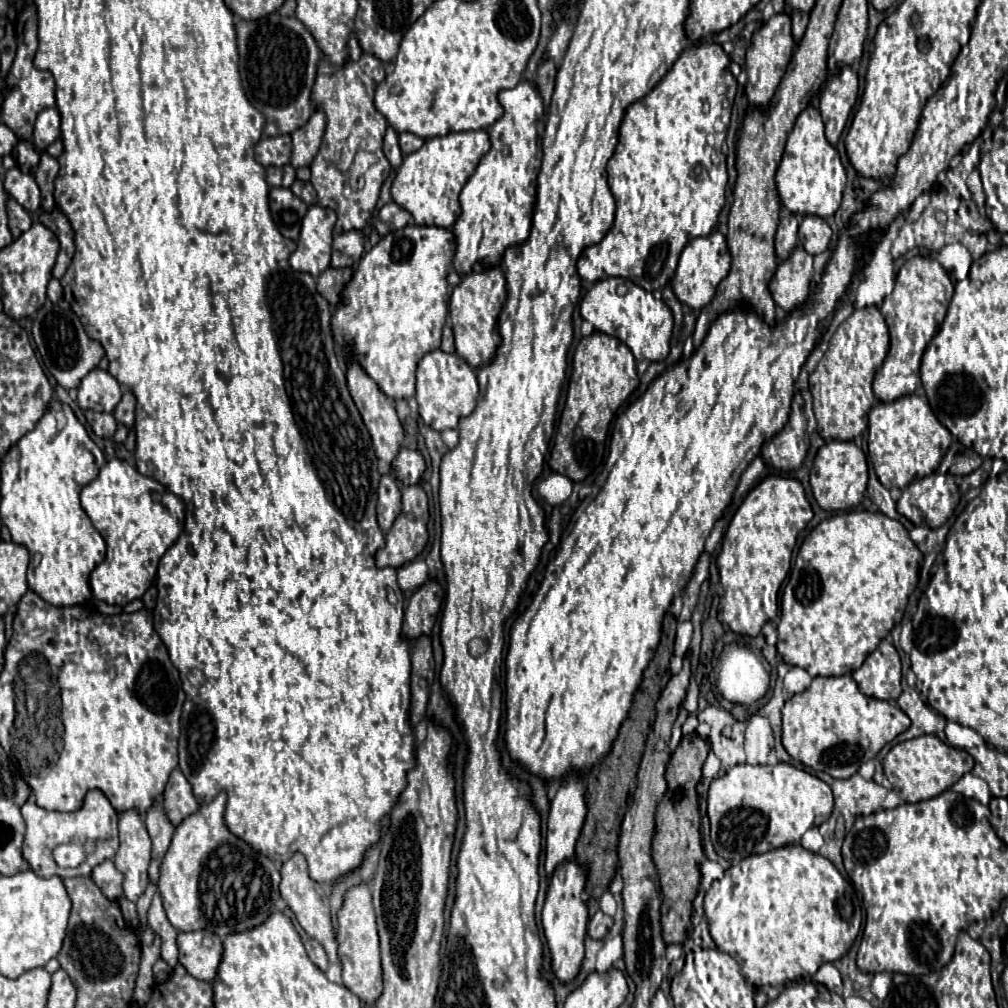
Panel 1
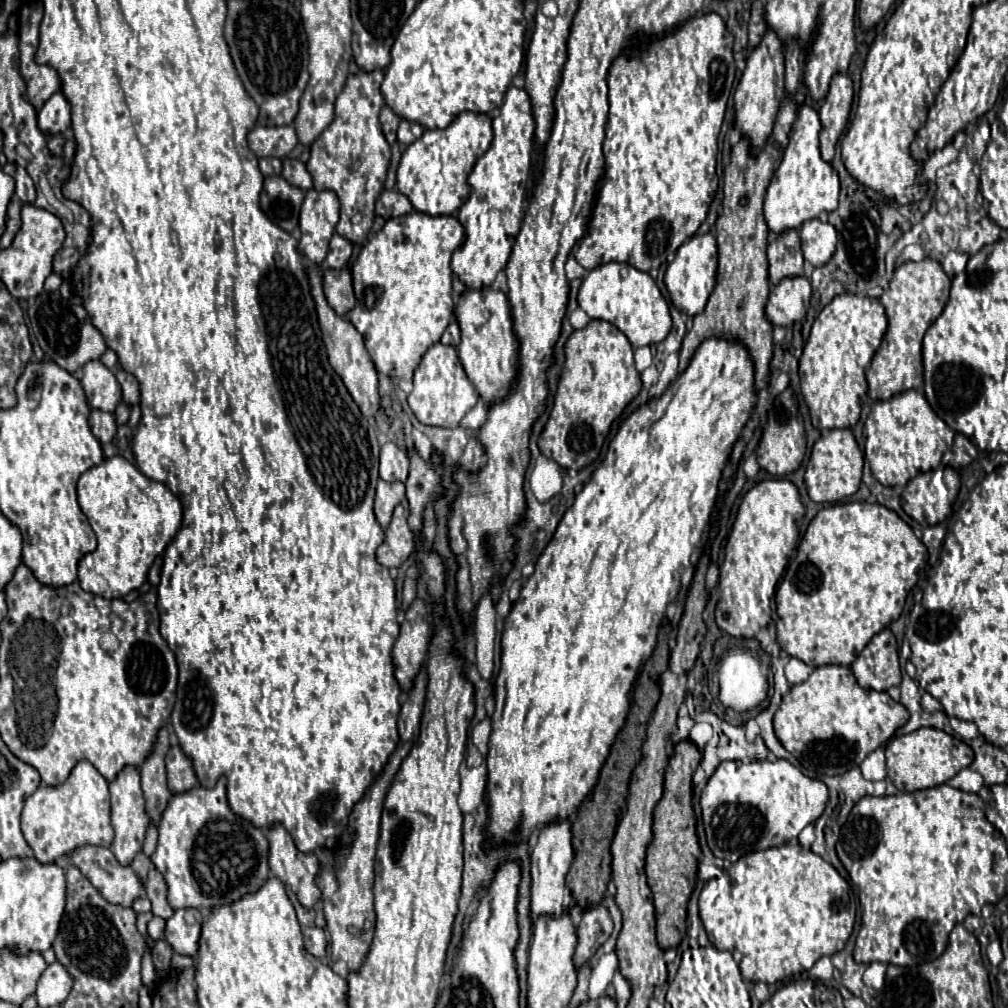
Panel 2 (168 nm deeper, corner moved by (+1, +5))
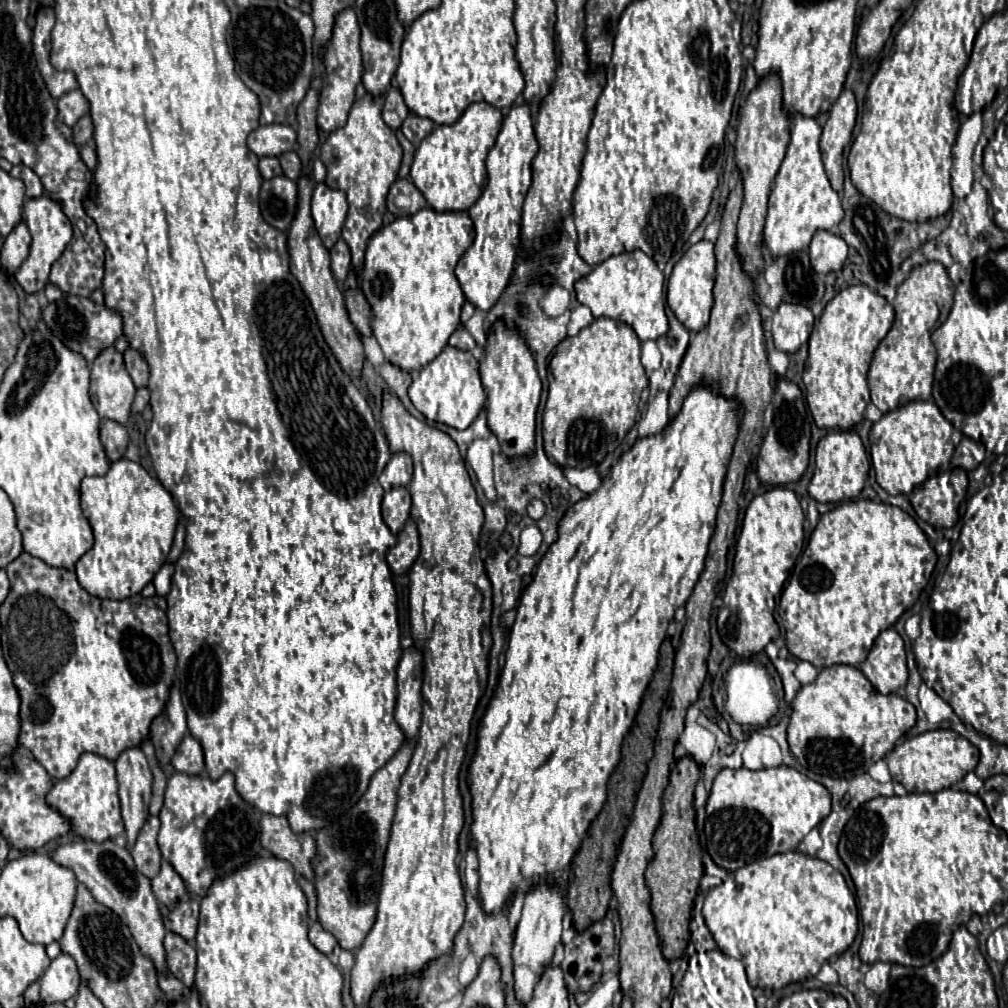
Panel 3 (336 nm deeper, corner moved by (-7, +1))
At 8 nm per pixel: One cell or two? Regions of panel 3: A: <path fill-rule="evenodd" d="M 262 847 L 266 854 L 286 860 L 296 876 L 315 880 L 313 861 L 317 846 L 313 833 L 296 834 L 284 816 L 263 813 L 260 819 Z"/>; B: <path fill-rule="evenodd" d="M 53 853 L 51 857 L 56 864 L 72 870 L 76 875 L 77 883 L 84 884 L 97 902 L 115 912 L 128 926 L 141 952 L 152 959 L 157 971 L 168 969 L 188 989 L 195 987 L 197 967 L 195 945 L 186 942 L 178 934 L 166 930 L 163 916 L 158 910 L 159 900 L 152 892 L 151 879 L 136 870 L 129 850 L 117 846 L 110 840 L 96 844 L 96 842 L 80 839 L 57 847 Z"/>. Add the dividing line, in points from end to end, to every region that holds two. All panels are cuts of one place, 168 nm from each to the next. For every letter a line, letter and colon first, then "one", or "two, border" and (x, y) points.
A: one
B: two, border (167, 931), (162, 941), (167, 968)

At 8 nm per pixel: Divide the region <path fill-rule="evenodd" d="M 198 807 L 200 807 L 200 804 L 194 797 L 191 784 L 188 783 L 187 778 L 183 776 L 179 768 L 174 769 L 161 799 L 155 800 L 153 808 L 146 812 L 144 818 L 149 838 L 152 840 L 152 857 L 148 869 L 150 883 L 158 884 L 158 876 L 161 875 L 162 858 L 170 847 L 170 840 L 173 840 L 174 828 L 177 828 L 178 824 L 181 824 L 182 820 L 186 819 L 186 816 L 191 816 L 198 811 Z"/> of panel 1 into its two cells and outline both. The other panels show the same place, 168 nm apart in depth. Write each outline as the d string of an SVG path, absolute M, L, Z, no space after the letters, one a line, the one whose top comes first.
M179 768L171 772L169 781L166 784L165 792L161 796L163 812L173 828L177 828L186 816L193 815L200 807L195 799L191 784L183 776Z
M155 800L153 808L145 815L145 826L152 840L152 857L148 869L149 882L158 884L158 876L161 875L162 858L173 840L174 828L163 812L162 800Z

